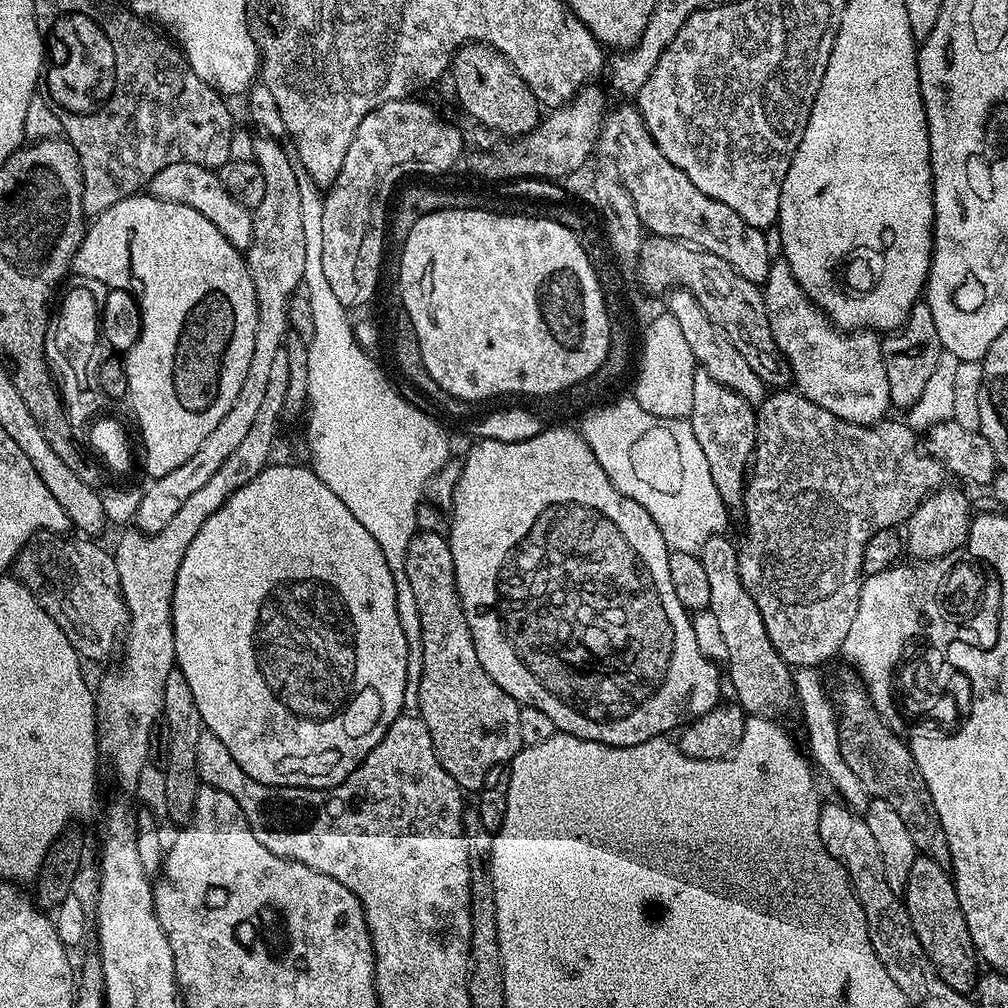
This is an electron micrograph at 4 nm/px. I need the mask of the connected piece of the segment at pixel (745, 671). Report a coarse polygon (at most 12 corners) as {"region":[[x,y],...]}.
{"region":[[737,545],[698,555],[707,609],[727,645],[726,680],[748,716],[780,718],[794,672],[742,586]]}

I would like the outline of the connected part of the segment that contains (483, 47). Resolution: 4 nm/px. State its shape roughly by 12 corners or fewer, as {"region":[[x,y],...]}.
{"region":[[489,44],[452,57],[456,100],[492,132],[523,138],[542,105]]}

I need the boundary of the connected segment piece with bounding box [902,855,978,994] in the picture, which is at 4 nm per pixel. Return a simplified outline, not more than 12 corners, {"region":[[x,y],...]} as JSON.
{"region":[[917,855],[902,899],[946,986],[971,993],[978,957],[949,869]]}

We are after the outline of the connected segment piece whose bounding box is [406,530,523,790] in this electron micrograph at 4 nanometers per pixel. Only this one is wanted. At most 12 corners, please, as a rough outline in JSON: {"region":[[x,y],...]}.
{"region":[[417,531],[418,715],[461,789],[523,745],[478,662],[447,539]]}

